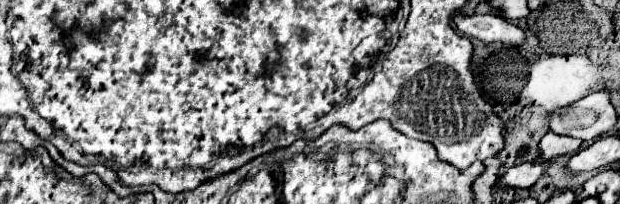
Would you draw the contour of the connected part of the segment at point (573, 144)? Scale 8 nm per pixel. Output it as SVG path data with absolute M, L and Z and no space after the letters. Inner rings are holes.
M548 132L540 140L540 158L538 160L552 160L560 154L570 154L570 152L576 152L580 146L582 146L580 138L570 138L570 136Z

